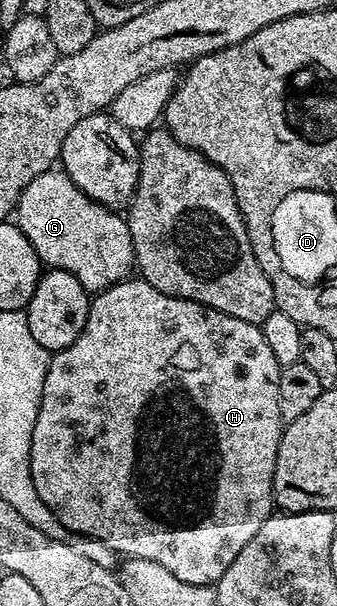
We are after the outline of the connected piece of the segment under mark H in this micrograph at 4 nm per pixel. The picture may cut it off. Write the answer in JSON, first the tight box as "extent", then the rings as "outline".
{"extent":[30,280,284,586],"outline":[[[141,280],[117,282],[106,290],[97,291],[80,336],[76,336],[71,346],[51,357],[50,367],[44,376],[44,392],[30,445],[32,484],[36,484],[40,500],[48,504],[70,534],[83,534],[85,538],[100,540],[119,556],[156,560],[156,564],[168,568],[176,580],[197,586],[214,586],[220,576],[228,572],[228,564],[236,560],[240,548],[256,536],[260,524],[264,524],[264,520],[268,520],[276,510],[274,469],[284,429],[280,416],[281,371],[276,356],[272,356],[264,341],[261,325],[236,320],[236,316],[216,312],[216,308],[208,308],[199,302],[173,298]]]}

